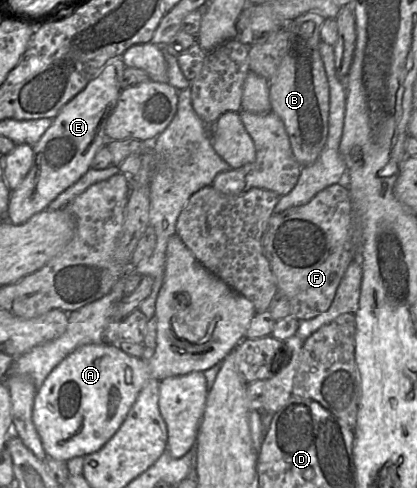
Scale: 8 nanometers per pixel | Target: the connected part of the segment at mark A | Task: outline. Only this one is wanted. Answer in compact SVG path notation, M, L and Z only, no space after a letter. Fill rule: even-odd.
M173 234L168 239L163 284L156 299L157 344L152 358L143 361L130 356L119 344L86 344L70 353L38 388L32 420L48 458L68 462L74 457L85 457L99 451L118 431L148 379L162 381L171 376L204 372L221 363L246 338L255 314L254 304L249 299L206 269L181 238Z

